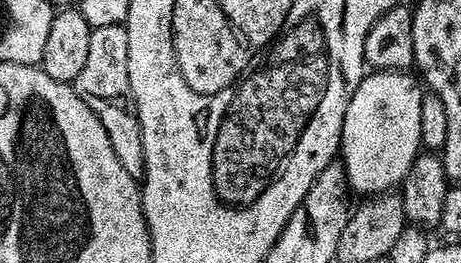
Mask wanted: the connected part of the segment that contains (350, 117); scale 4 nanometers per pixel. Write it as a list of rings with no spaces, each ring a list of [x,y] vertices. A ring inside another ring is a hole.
[[[373,71],[361,78],[343,119],[339,150],[350,190],[365,193],[361,195],[380,195],[392,190],[392,185],[402,184],[422,148],[419,135],[422,92],[422,82],[409,71]]]

